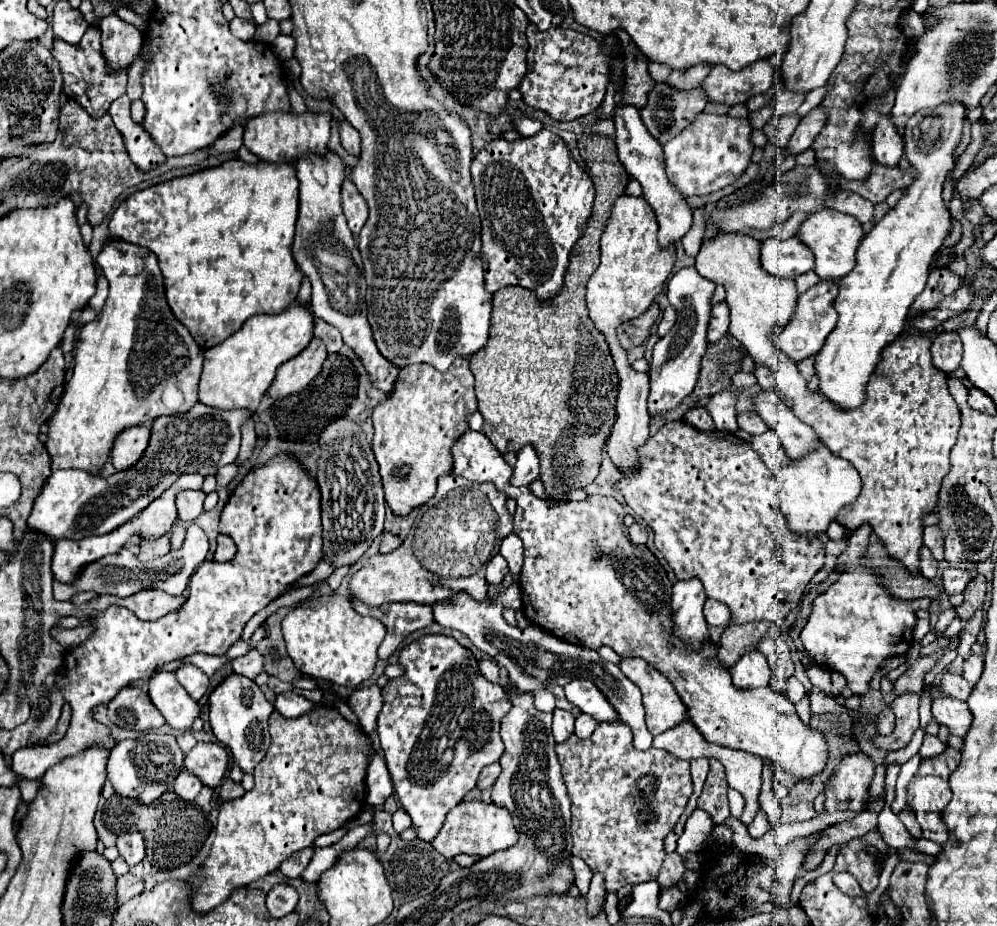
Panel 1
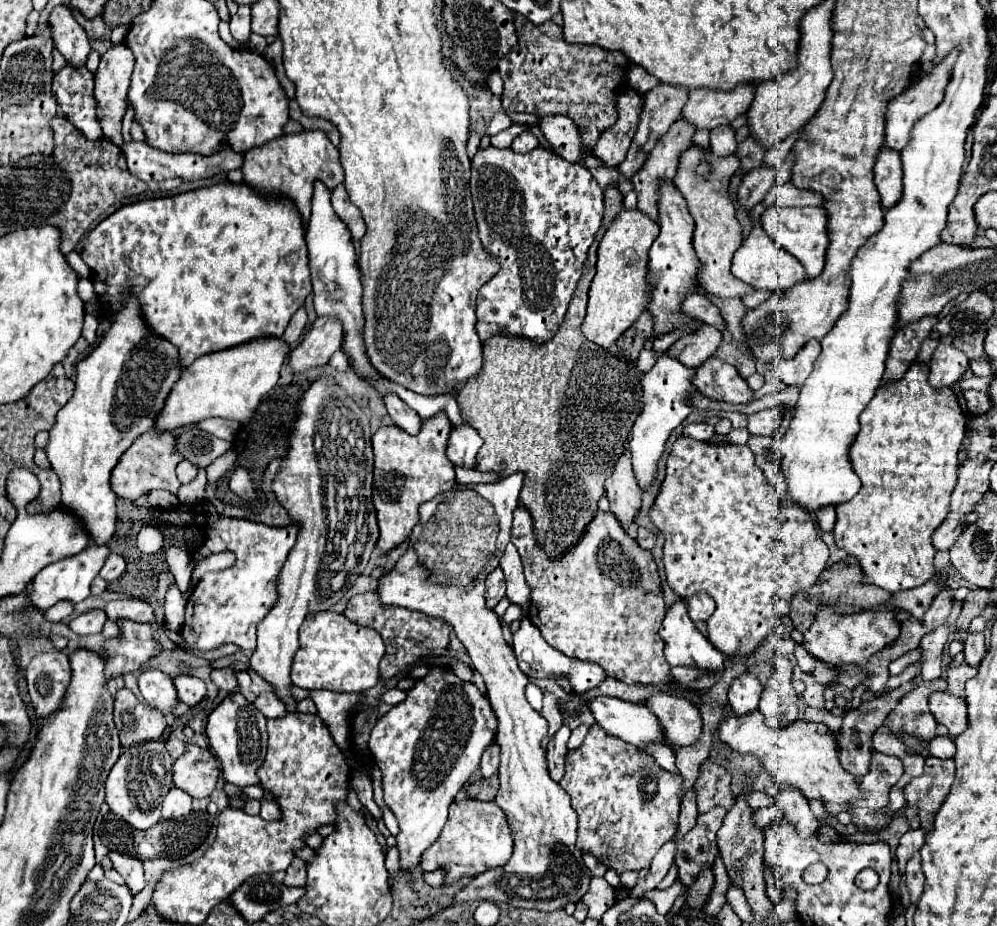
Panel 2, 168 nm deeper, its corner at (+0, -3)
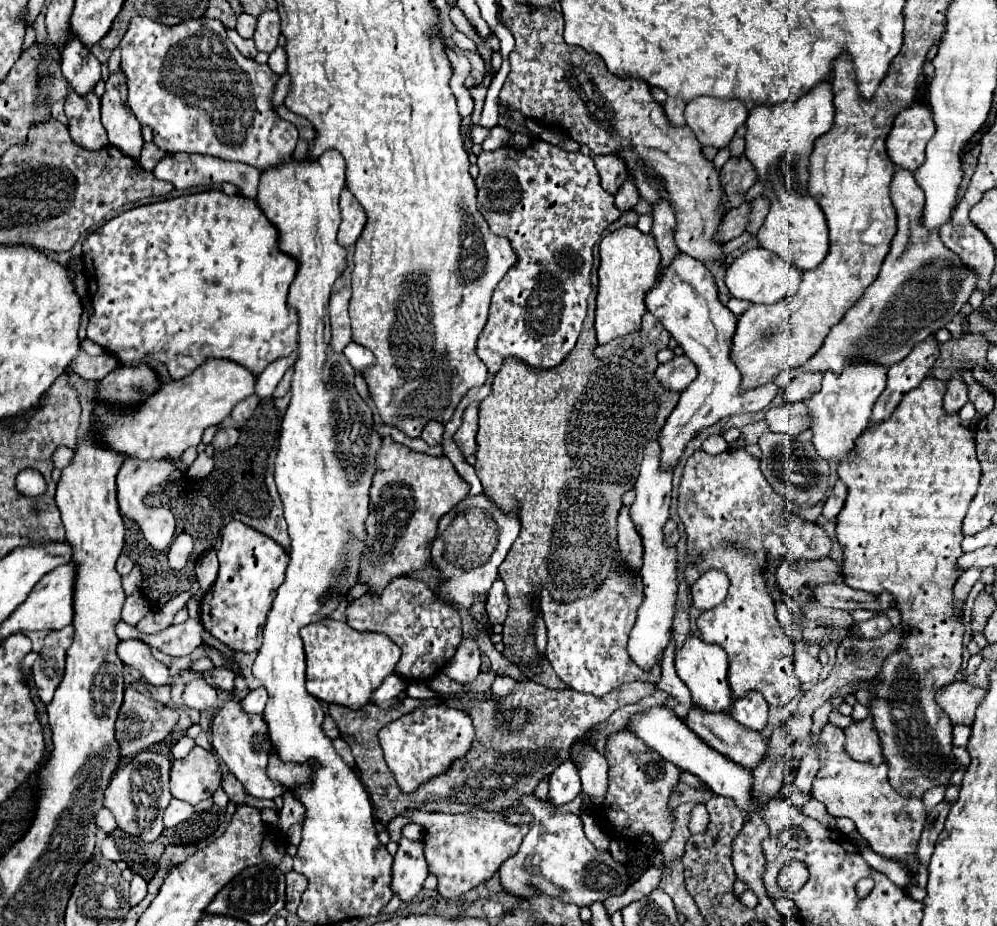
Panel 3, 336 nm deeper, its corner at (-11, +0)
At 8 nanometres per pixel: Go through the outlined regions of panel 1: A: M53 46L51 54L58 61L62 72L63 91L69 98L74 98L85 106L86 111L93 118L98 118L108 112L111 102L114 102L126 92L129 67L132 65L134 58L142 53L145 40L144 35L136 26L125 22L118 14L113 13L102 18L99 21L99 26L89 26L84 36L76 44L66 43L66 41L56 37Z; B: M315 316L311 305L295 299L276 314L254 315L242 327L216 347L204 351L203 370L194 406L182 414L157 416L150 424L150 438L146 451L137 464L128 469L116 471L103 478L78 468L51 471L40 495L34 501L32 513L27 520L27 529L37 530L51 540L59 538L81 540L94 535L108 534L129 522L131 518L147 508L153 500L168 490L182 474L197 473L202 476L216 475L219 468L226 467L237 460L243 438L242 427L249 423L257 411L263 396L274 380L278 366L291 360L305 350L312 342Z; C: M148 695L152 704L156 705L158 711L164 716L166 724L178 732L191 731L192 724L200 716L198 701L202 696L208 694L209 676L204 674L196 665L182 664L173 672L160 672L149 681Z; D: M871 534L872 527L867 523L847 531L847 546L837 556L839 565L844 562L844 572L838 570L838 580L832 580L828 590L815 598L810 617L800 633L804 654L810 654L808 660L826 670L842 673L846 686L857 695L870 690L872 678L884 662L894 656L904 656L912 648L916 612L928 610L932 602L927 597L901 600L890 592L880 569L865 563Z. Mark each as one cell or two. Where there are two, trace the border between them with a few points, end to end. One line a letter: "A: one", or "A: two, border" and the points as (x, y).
A: two, border (99, 26), (101, 49), (108, 66), (110, 68), (128, 67)
B: two, border (197, 401), (199, 400), (202, 403), (220, 408), (246, 407), (253, 413)
C: two, border (174, 673), (177, 682), (197, 701)
D: one

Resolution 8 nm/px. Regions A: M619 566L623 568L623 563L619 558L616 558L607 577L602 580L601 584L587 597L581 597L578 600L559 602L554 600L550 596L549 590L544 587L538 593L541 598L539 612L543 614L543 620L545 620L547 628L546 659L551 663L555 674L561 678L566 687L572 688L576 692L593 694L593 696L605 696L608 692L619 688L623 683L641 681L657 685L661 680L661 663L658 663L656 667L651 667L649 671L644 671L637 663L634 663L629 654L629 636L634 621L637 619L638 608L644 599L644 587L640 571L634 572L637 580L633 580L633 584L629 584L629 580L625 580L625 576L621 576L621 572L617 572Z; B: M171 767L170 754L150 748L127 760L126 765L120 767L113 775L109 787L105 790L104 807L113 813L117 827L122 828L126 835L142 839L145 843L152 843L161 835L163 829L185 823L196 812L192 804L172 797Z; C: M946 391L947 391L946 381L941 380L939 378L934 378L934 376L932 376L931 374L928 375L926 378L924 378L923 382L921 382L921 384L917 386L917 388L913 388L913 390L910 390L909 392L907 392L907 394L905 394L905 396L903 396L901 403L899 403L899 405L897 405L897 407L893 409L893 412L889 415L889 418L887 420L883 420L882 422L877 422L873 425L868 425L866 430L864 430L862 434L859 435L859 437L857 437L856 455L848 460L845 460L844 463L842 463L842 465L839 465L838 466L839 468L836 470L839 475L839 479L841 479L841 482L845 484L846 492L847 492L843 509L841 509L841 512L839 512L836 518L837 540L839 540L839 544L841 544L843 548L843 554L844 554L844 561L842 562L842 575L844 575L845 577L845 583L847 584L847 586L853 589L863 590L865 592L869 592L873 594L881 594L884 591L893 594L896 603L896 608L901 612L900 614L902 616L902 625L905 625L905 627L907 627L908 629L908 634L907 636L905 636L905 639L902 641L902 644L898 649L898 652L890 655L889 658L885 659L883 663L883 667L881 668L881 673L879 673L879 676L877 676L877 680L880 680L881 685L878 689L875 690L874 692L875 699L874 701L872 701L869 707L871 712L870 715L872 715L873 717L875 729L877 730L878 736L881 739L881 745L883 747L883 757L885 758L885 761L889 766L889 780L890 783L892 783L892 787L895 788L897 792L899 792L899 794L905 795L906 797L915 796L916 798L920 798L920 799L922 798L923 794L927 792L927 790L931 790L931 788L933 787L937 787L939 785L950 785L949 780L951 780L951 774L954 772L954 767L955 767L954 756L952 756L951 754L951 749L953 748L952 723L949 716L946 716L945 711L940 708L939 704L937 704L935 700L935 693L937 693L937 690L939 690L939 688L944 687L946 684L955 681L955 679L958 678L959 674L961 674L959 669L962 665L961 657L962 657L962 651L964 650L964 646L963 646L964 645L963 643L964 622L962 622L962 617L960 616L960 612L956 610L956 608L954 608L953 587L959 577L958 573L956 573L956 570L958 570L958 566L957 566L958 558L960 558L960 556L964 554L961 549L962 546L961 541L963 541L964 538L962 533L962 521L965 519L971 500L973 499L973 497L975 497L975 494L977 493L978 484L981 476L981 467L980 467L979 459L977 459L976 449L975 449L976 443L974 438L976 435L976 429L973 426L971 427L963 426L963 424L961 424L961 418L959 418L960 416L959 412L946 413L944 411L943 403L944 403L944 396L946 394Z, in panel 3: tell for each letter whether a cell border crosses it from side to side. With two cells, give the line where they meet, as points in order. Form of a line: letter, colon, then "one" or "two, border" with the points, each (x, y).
A: one
B: two, border (172, 797), (162, 815), (165, 827)
C: one

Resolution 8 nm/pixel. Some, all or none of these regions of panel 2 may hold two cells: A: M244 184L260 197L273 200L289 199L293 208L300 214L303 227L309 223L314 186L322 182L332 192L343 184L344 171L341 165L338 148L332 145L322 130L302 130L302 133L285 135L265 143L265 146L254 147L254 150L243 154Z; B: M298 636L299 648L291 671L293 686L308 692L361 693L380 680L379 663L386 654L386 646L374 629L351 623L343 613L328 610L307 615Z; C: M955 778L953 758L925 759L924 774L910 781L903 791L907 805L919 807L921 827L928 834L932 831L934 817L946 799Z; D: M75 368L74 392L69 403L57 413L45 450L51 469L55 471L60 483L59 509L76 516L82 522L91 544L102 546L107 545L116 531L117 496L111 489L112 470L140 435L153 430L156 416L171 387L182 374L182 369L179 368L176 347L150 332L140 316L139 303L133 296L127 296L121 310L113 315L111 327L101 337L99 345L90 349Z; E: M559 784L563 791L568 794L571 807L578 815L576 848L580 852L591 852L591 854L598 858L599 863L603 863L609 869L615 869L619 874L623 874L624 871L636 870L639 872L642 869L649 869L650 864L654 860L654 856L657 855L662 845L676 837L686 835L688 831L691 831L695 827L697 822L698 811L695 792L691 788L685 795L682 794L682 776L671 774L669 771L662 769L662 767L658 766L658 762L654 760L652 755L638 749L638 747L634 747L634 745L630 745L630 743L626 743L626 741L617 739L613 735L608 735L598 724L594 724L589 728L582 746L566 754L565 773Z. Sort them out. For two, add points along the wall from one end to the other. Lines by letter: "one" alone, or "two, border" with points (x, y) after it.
A: one
B: one
C: one
D: one
E: two, border (684, 795), (680, 799), (677, 836)

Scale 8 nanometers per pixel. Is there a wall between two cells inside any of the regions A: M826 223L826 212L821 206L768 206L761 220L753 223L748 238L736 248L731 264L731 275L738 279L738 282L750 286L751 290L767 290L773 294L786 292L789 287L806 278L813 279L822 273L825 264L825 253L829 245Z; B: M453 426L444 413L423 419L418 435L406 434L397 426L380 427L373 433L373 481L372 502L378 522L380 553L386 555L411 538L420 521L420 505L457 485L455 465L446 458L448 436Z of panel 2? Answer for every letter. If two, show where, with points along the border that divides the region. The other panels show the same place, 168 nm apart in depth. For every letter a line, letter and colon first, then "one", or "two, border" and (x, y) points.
A: two, border (759, 221), (761, 228), (798, 261), (807, 277)
B: one

